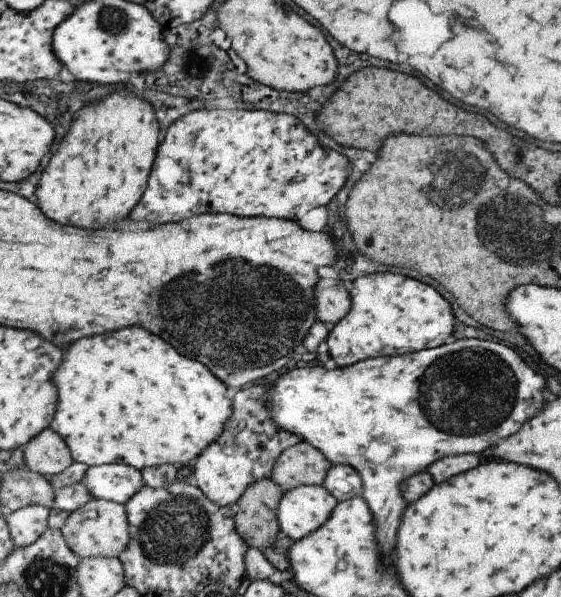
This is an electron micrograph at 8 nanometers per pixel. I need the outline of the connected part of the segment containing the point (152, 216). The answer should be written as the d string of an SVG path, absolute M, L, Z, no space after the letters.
M204 108L189 112L189 114L182 114L181 118L177 118L173 124L165 131L165 138L157 148L157 156L155 162L151 166L151 172L146 180L145 190L139 198L139 202L135 204L135 208L129 212L131 220L147 220L151 224L161 224L161 222L179 222L187 216L197 216L201 213L227 213L230 215L237 215L238 217L275 217L279 219L298 221L303 214L307 214L309 210L315 207L327 206L328 202L341 190L341 186L345 184L349 176L349 160L343 154L325 146L321 146L317 142L314 134L309 134L304 125L301 125L299 119L288 114L275 114L269 111L260 110L241 110L241 109L215 109L207 110Z

